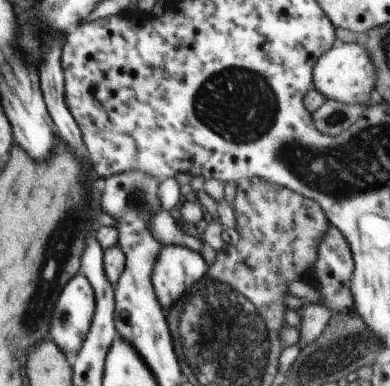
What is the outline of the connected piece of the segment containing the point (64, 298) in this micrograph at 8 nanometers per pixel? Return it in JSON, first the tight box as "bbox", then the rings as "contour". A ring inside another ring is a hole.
{"bbox":[50,271,95,353],"contour":[[[79,271],[62,289],[50,321],[50,337],[64,353],[81,350],[92,325],[95,303],[94,290],[88,278]]]}

